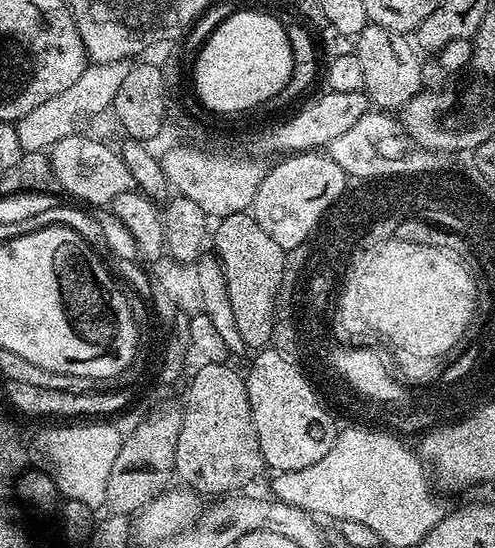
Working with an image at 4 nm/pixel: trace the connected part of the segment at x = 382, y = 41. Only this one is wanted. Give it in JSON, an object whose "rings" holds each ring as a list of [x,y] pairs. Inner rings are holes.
{"rings":[[[369,23],[354,40],[355,53],[362,59],[362,71],[366,71],[363,92],[377,110],[399,111],[422,92],[422,61],[416,58],[417,50],[405,34],[392,33],[386,27]]]}

